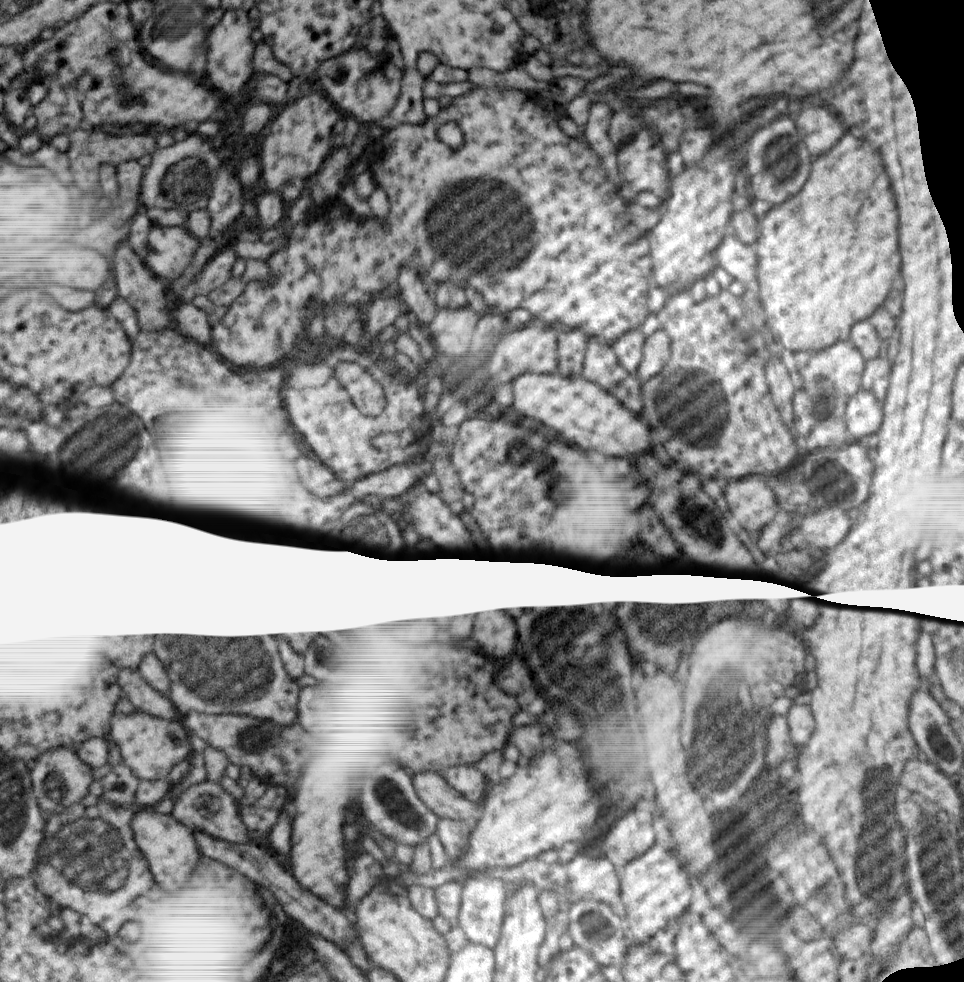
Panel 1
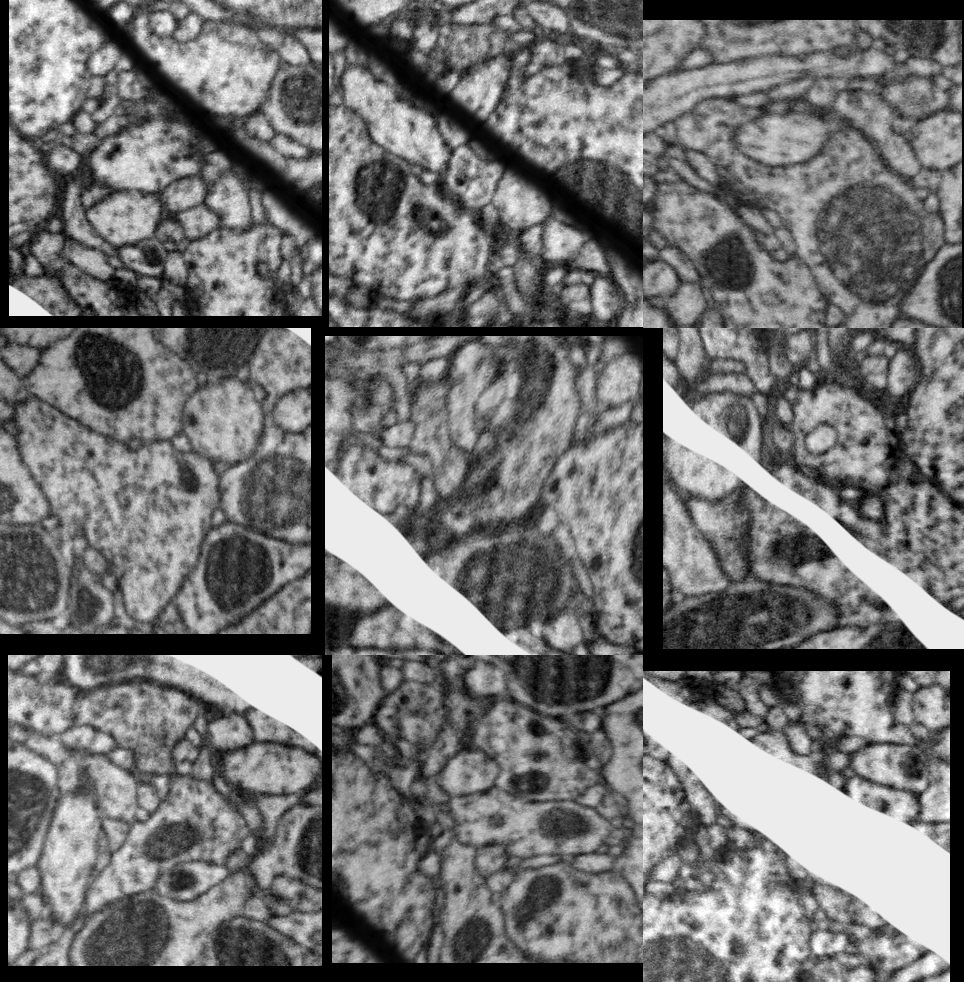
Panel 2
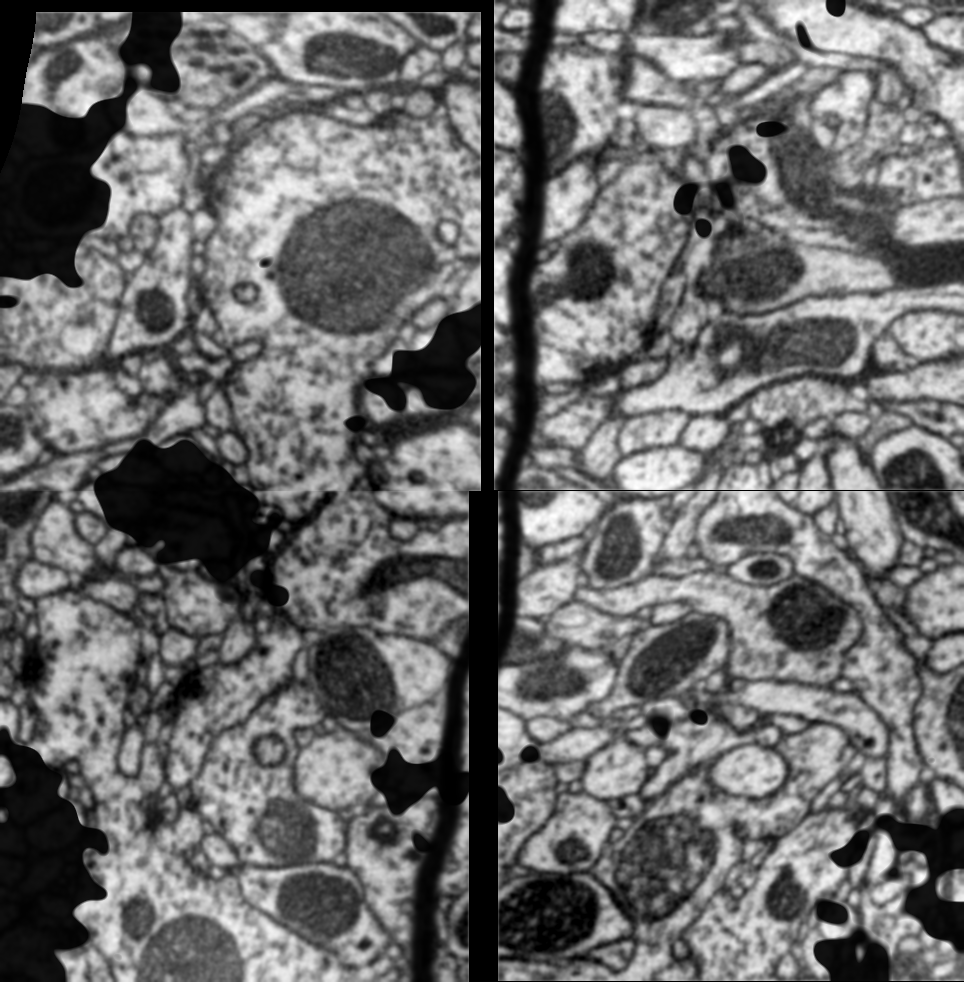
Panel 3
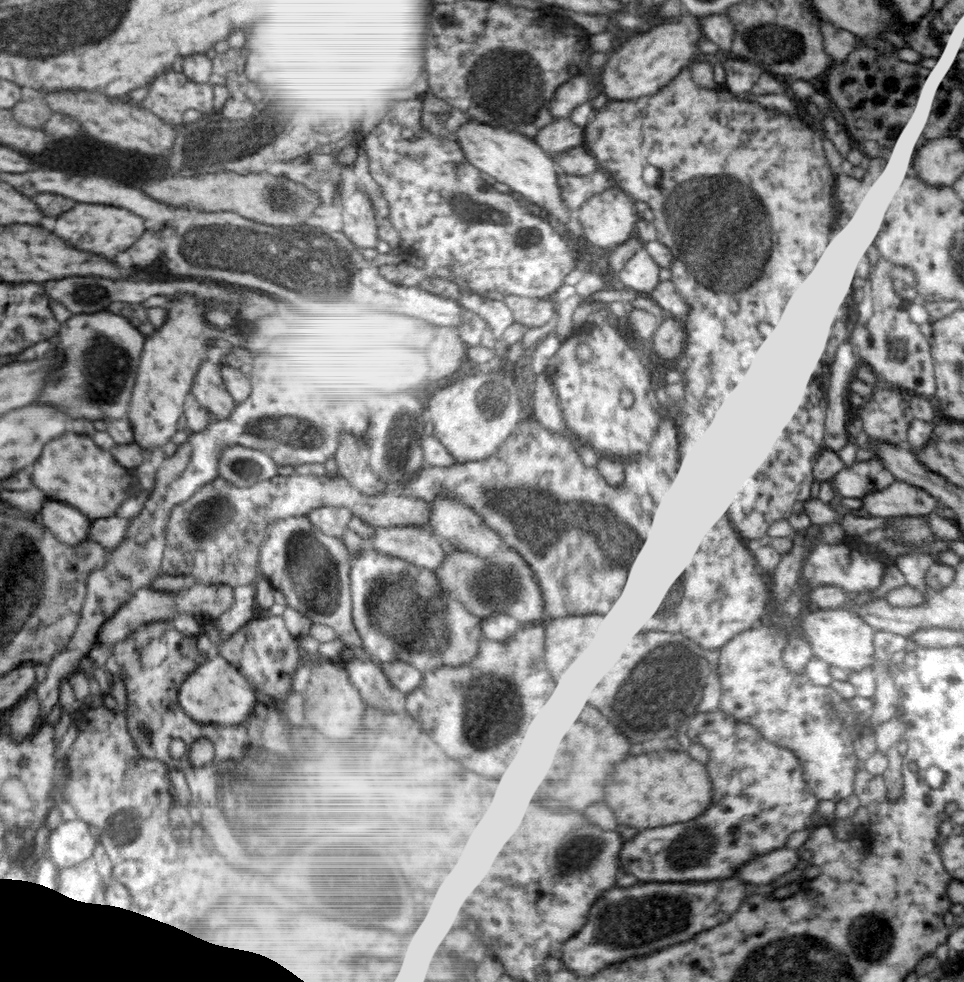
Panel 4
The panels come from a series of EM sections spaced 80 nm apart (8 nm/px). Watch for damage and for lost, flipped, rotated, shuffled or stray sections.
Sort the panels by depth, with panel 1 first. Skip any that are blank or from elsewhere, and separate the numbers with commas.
1, 4, 3, 2

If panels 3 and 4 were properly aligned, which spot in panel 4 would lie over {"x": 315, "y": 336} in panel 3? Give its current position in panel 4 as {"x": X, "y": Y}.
{"x": 725, "y": 304}

